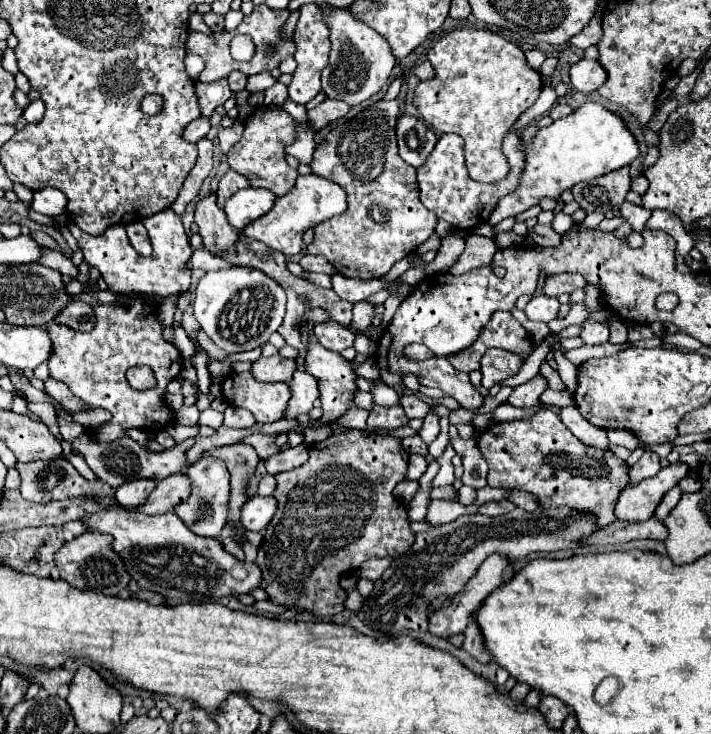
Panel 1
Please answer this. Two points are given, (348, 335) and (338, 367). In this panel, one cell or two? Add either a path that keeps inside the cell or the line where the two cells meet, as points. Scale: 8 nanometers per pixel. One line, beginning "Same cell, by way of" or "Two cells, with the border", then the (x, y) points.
Two cells, with the border (314, 330), (316, 338), (319, 340), (319, 343), (323, 344), (323, 347), (326, 347), (327, 349), (330, 349), (334, 352), (342, 352)

